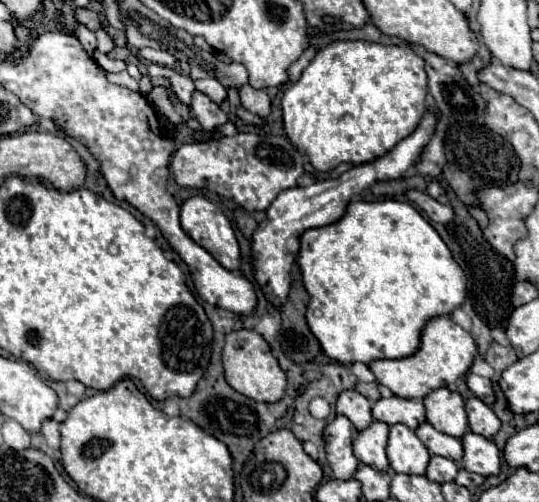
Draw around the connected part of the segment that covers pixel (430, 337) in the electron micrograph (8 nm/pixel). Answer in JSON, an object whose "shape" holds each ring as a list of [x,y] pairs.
{"shape":[[[435,317],[431,319],[421,335],[421,347],[415,355],[407,359],[379,359],[369,363],[369,369],[375,373],[377,383],[389,387],[397,397],[409,397],[409,399],[423,399],[431,391],[439,387],[447,387],[455,383],[459,377],[463,377],[475,359],[477,345],[469,331],[459,327],[451,317]]]}

